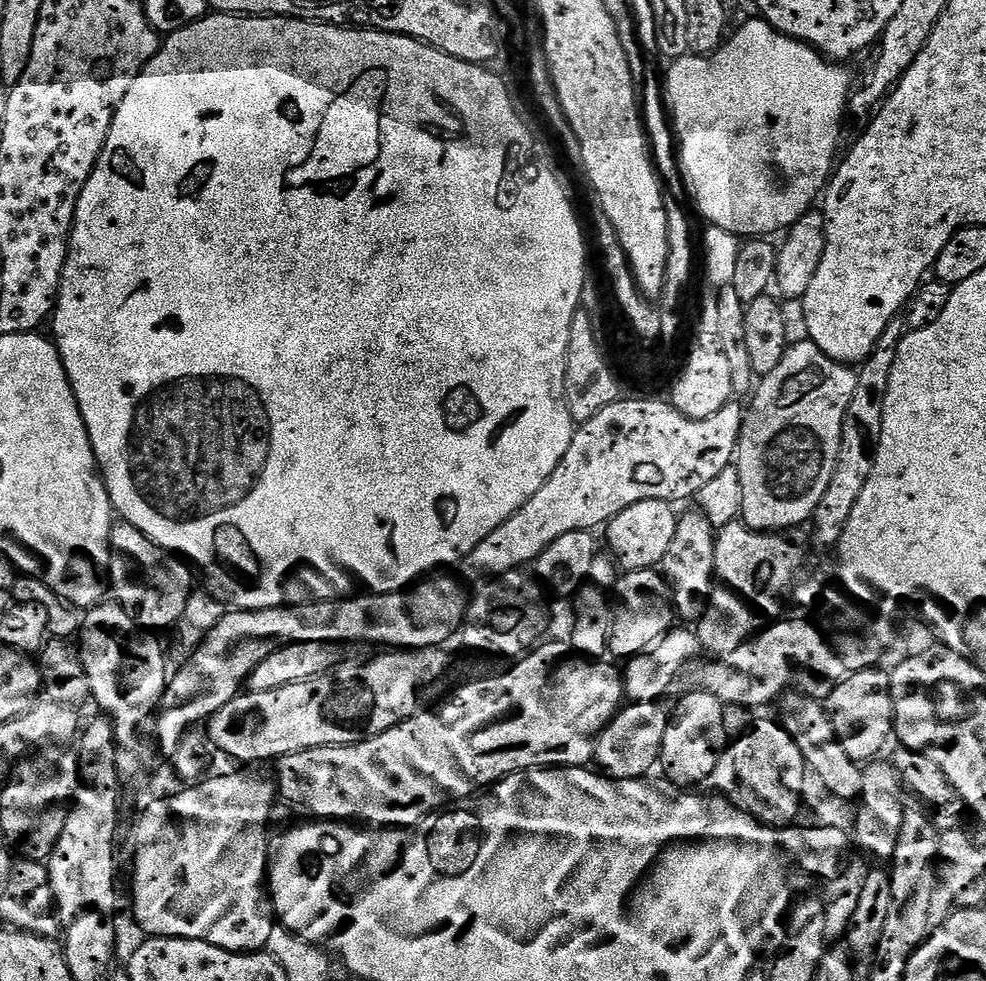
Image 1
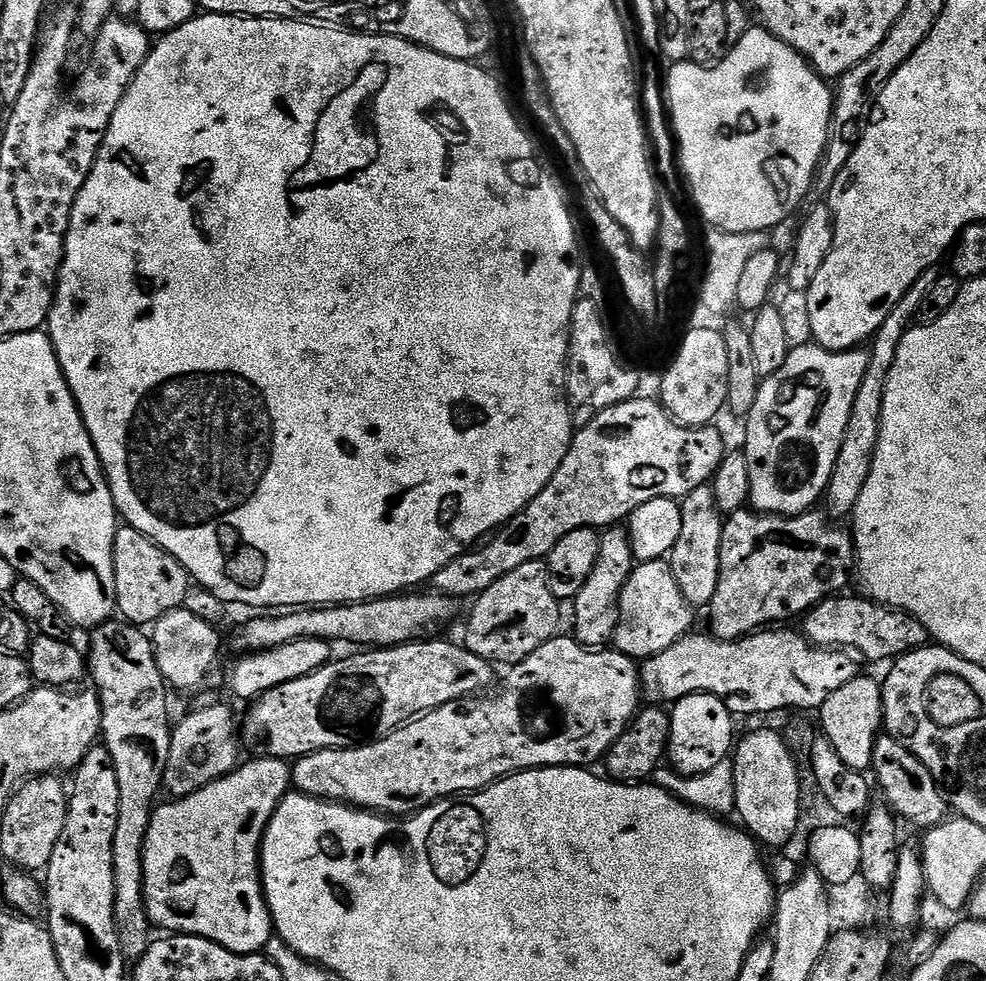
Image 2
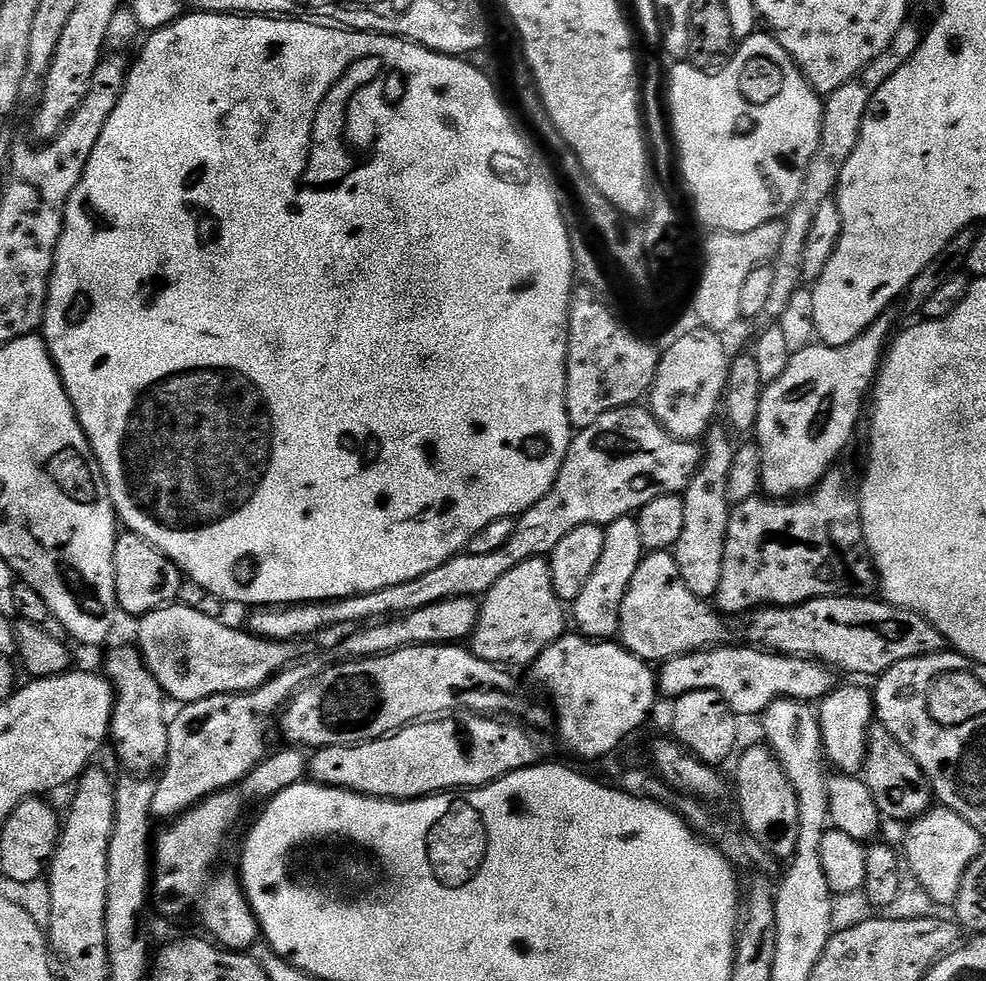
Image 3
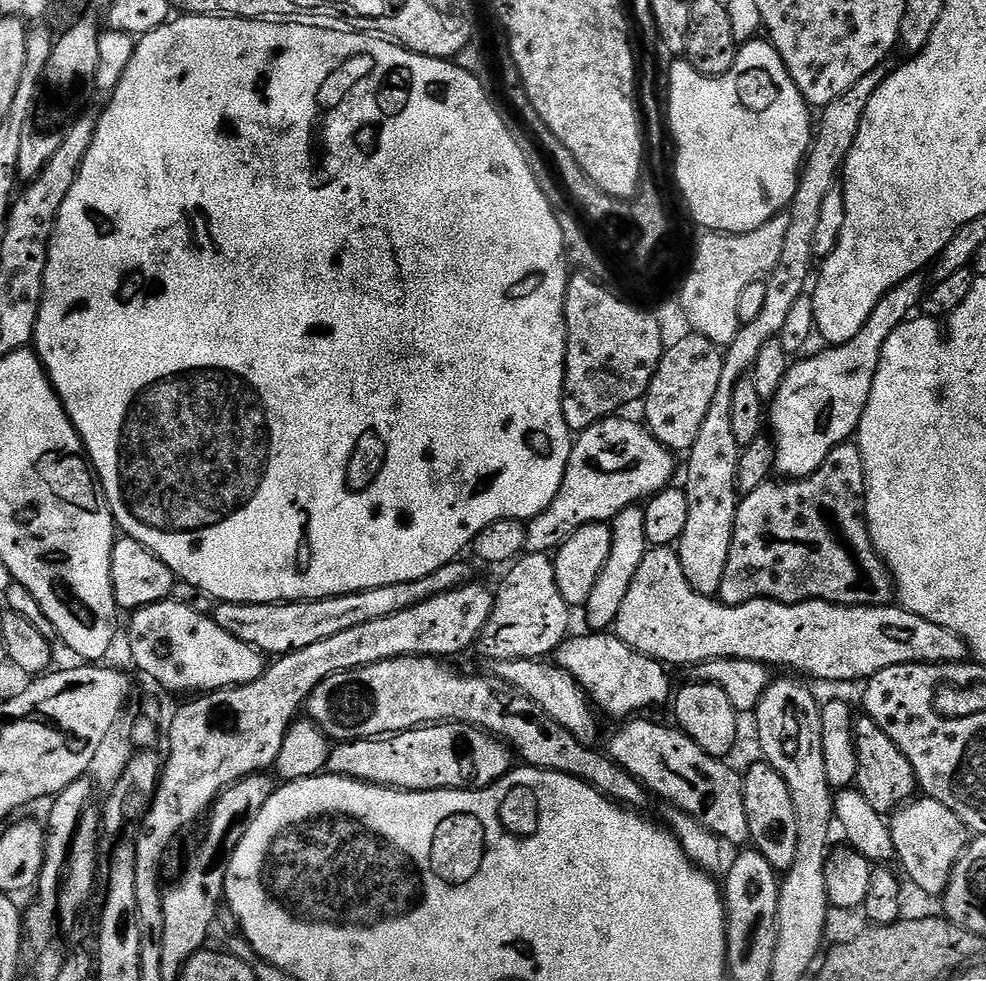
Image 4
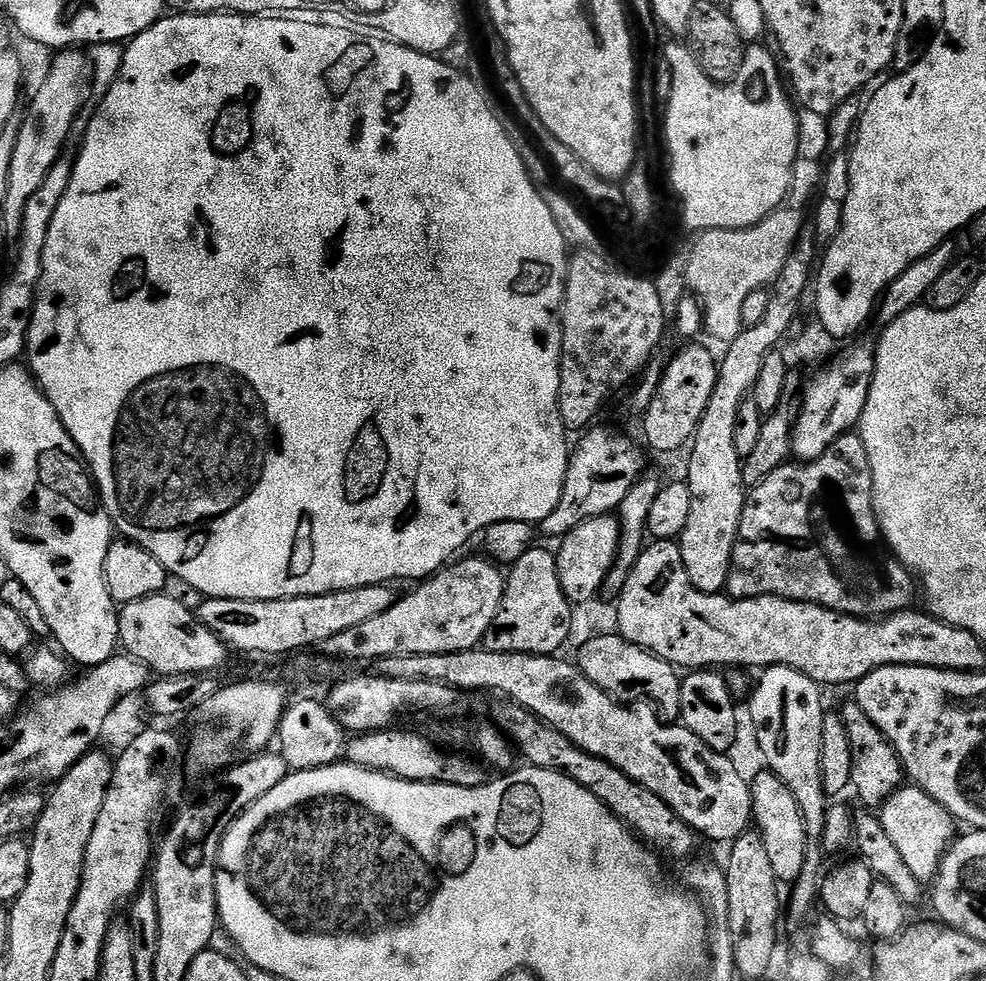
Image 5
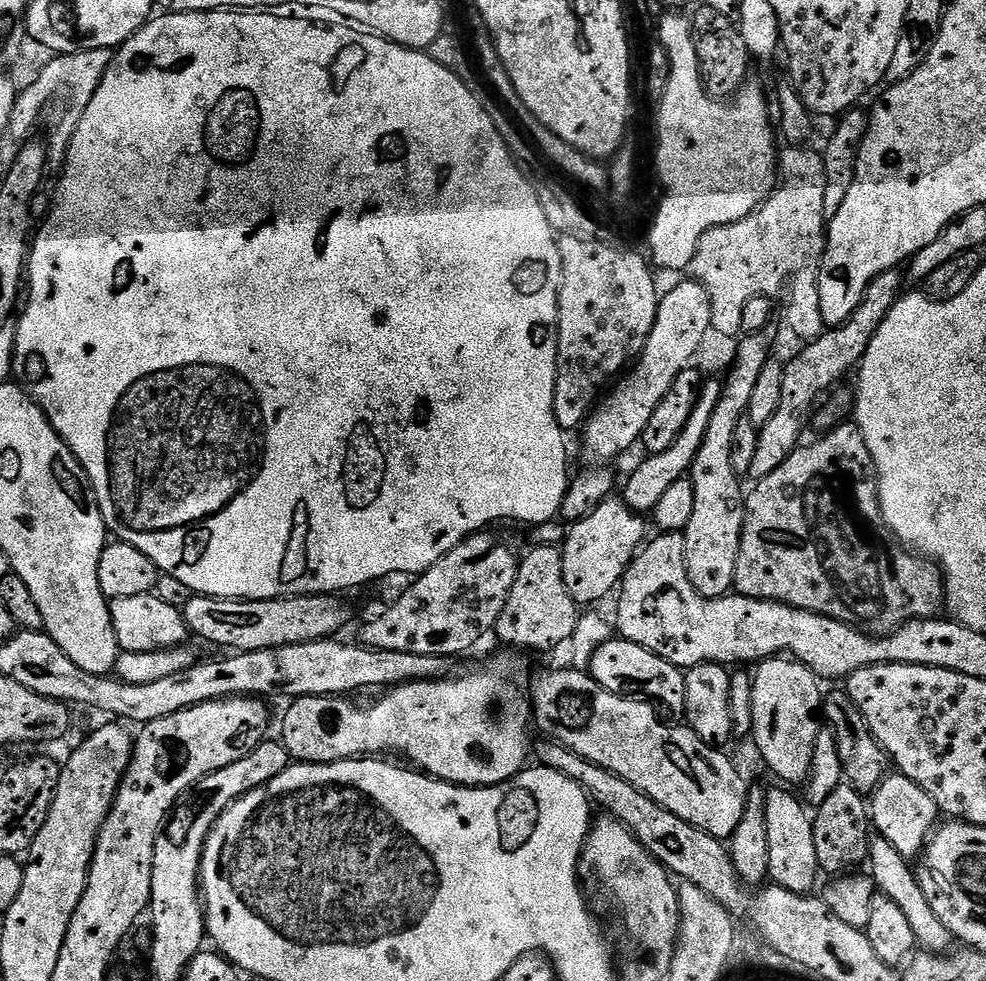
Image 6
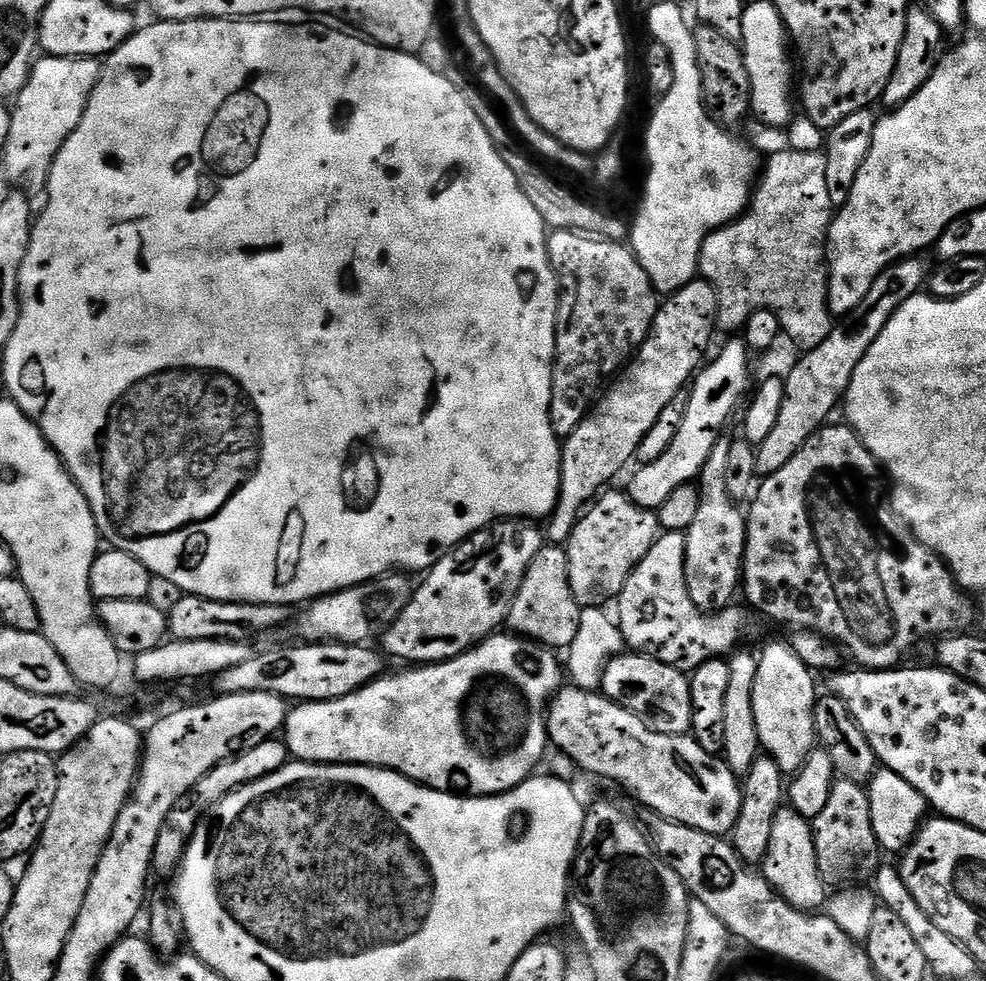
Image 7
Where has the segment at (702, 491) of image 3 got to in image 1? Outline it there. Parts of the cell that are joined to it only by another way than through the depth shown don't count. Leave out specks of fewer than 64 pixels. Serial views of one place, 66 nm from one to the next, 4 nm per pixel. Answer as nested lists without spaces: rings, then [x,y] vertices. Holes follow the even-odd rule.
[[[692,510],[679,517],[674,530],[674,539],[664,555],[662,575],[668,583],[668,592],[672,596],[675,615],[684,622],[698,622],[706,614],[712,585],[716,583],[714,570],[714,550],[716,549],[717,529],[713,528],[703,514]]]

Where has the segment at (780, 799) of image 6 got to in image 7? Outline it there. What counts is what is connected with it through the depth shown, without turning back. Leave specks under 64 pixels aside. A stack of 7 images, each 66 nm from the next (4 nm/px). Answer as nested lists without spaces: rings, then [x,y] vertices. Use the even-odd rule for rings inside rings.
[[[791,806],[781,807],[773,819],[769,849],[766,850],[762,861],[762,875],[770,882],[772,889],[790,906],[801,908],[809,914],[825,907],[826,885],[820,876],[818,858],[814,854],[812,825]]]

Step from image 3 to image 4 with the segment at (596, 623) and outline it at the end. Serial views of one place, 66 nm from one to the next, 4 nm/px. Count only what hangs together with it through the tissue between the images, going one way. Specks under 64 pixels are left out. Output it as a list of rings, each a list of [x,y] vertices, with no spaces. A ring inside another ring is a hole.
[[[633,506],[622,510],[610,521],[610,527],[610,558],[606,558],[606,564],[602,566],[602,572],[598,574],[586,603],[589,629],[592,630],[608,630],[615,625],[618,610],[622,610],[622,601],[626,598],[626,590],[630,590],[630,582],[634,582],[634,574],[638,574],[638,566],[642,566],[642,558],[646,558],[650,551],[643,507]]]

